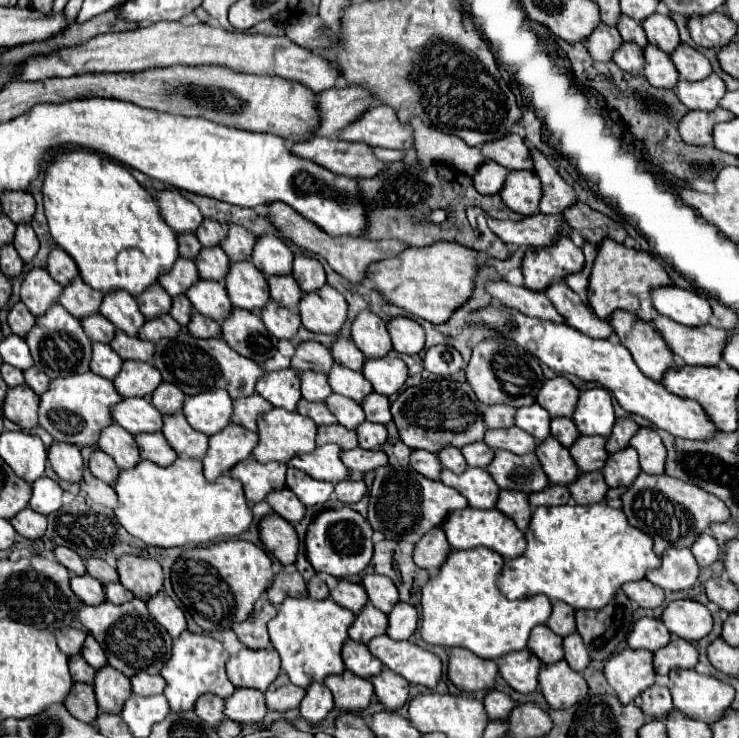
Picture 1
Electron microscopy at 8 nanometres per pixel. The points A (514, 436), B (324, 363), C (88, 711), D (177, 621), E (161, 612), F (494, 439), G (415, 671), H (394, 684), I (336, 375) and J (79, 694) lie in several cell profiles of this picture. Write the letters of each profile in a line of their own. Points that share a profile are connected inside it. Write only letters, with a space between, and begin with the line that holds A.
A F
B
C J
D E
G
H
I

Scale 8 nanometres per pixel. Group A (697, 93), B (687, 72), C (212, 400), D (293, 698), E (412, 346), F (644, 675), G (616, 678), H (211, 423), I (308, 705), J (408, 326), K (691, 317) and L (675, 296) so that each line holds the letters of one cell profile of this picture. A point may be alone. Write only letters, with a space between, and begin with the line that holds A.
A
B
C H
D
E J
F G
I
K L

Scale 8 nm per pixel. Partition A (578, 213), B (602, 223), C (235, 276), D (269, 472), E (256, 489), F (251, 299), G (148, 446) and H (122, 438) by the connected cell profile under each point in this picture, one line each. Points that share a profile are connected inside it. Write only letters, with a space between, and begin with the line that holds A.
A B
C F
D E
G
H

